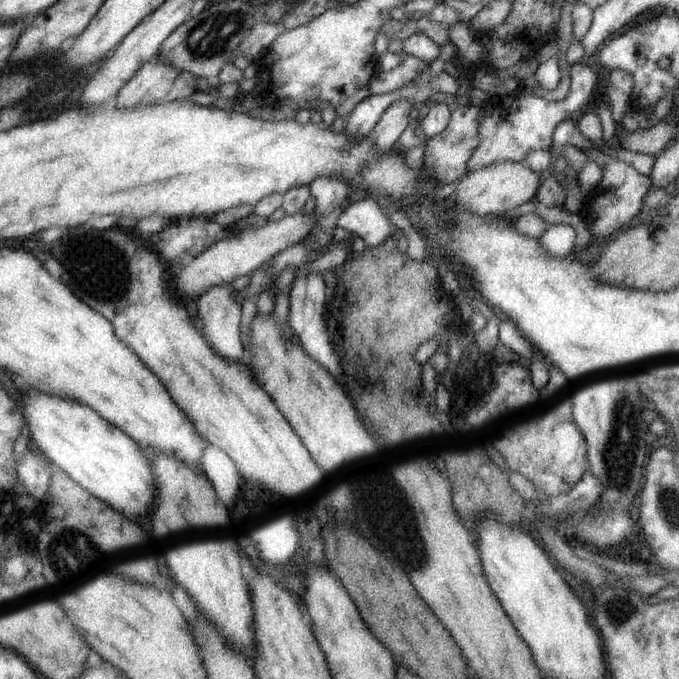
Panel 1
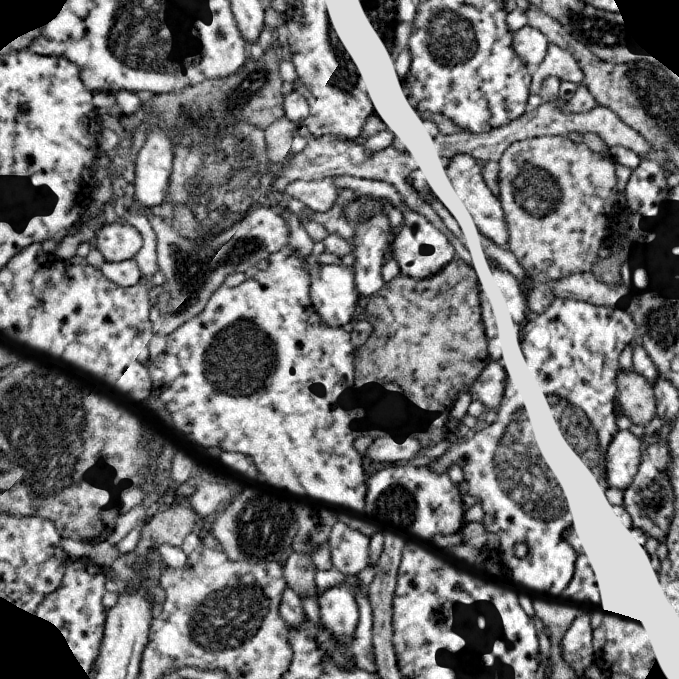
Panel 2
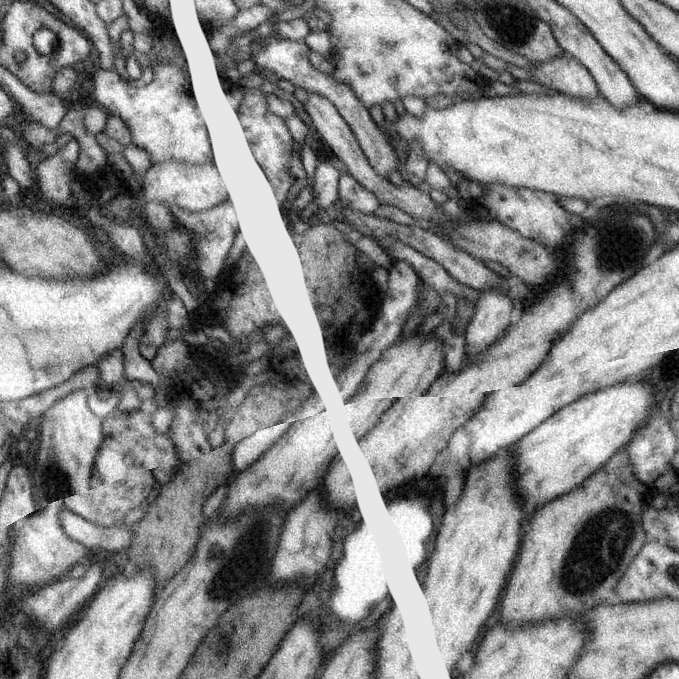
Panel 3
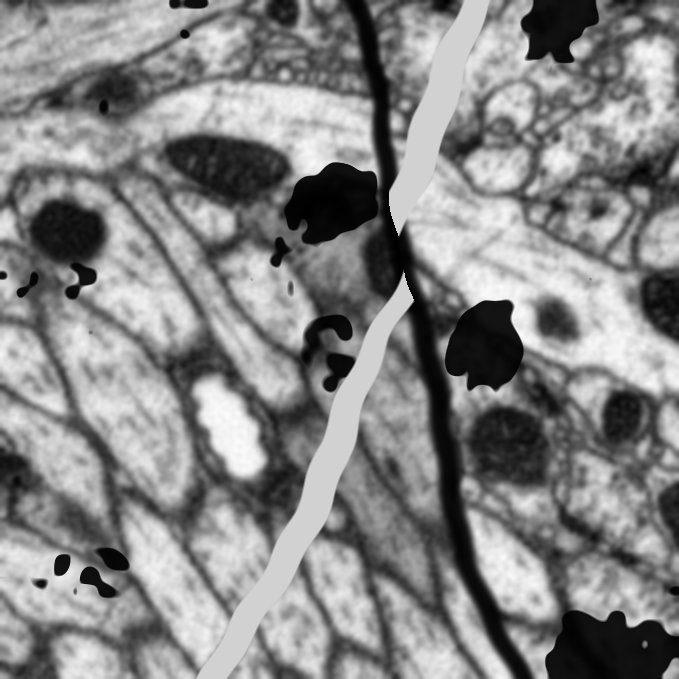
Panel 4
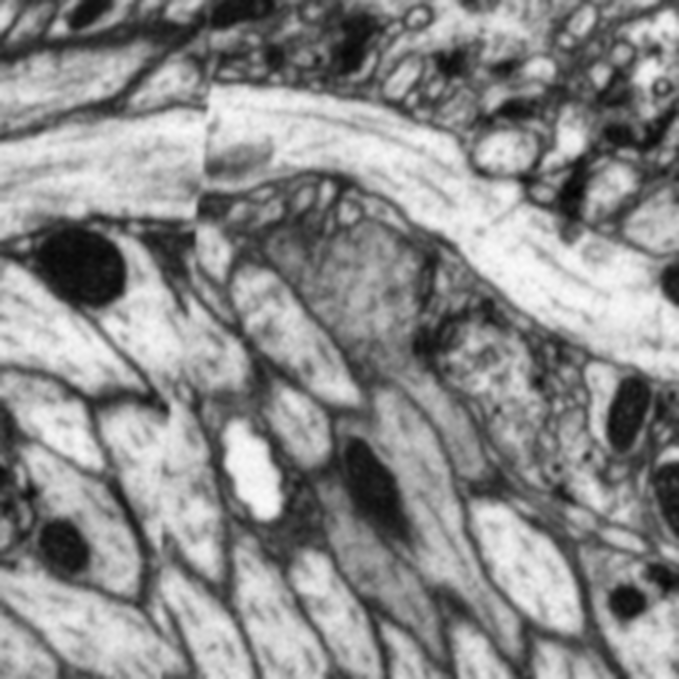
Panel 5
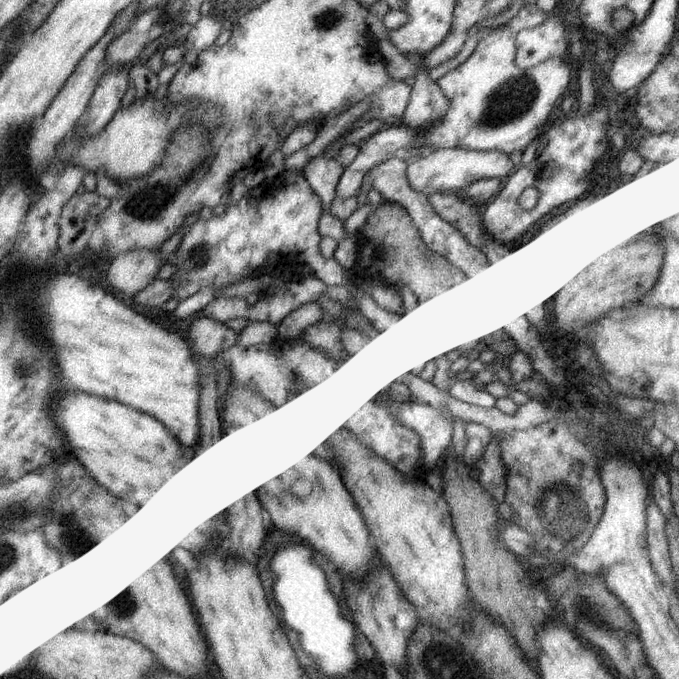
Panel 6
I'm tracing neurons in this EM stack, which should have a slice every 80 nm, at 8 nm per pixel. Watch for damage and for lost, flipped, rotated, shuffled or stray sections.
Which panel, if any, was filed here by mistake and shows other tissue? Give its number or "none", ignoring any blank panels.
2

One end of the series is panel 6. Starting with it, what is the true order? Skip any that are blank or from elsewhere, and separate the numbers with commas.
6, 3, 1, 5, 4

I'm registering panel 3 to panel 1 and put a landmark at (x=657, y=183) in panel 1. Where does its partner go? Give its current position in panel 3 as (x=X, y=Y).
(x=23, y=174)

